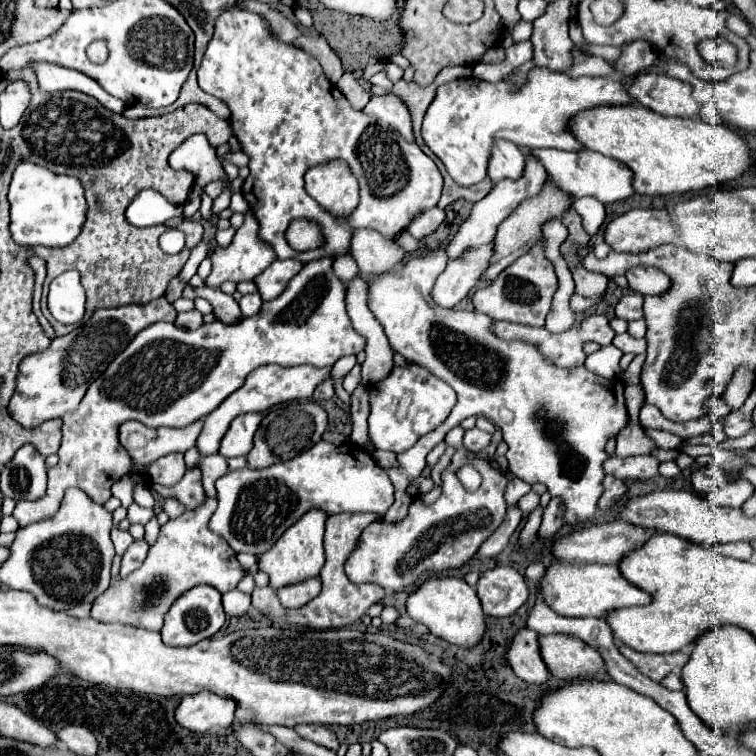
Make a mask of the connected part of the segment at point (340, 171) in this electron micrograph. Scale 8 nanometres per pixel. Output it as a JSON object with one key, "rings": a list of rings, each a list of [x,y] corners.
{"rings":[[[328,162],[326,166],[316,166],[306,172],[306,192],[332,216],[348,218],[358,206],[358,180],[346,168],[346,162]]]}

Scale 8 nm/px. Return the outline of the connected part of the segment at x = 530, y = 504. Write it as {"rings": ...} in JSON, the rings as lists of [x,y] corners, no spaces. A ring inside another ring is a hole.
{"rings":[[[530,490],[526,496],[522,496],[522,498],[518,500],[518,508],[520,508],[524,514],[530,514],[530,512],[538,506],[538,500],[540,500],[540,496],[538,496],[534,490]]]}

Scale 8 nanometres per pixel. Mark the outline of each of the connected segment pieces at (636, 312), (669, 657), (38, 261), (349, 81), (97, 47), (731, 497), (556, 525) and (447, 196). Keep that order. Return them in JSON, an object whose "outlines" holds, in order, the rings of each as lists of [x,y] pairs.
{"outlines":[[[[630,292],[626,294],[618,306],[616,306],[616,316],[626,320],[626,322],[632,322],[632,320],[640,320],[644,318],[644,310],[642,310],[642,304],[644,304],[644,296],[638,294],[638,292]]],[[[622,646],[620,652],[648,678],[654,682],[660,682],[664,676],[668,676],[674,668],[682,668],[688,662],[688,654],[684,652],[672,652],[672,654],[644,654],[636,652],[630,646]]],[[[30,258],[30,266],[32,270],[36,272],[36,288],[34,288],[34,294],[42,294],[42,282],[46,278],[46,262],[42,258]]],[[[344,74],[340,80],[338,80],[338,90],[348,98],[348,102],[354,106],[354,110],[362,110],[370,98],[370,94],[362,88],[362,84],[356,80],[354,74]]],[[[96,40],[88,46],[88,58],[96,64],[102,64],[106,58],[108,58],[108,48],[106,48],[106,42],[104,40]]],[[[738,476],[736,480],[728,482],[724,488],[708,494],[708,500],[714,504],[720,504],[720,506],[740,508],[752,494],[754,494],[754,486],[746,478]]],[[[552,498],[550,504],[544,508],[538,538],[540,538],[540,540],[548,540],[548,538],[552,538],[560,528],[562,528],[562,518],[558,518],[558,500]]],[[[434,158],[434,162],[438,164],[438,170],[442,172],[442,176],[444,176],[444,190],[442,190],[442,198],[440,198],[440,202],[438,202],[438,208],[446,208],[448,204],[452,204],[454,200],[458,200],[458,198],[466,198],[466,200],[472,200],[472,202],[478,202],[478,200],[474,200],[476,198],[476,194],[474,194],[474,188],[460,188],[458,184],[454,184],[454,180],[452,178],[448,178],[446,176],[446,168],[442,166],[442,162],[438,160],[438,158]]]]}

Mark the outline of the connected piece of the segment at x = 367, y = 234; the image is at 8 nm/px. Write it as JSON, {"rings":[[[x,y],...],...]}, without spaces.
{"rings":[[[364,228],[352,232],[350,254],[366,274],[394,270],[404,260],[404,250],[396,242],[386,242],[382,234]]]}

